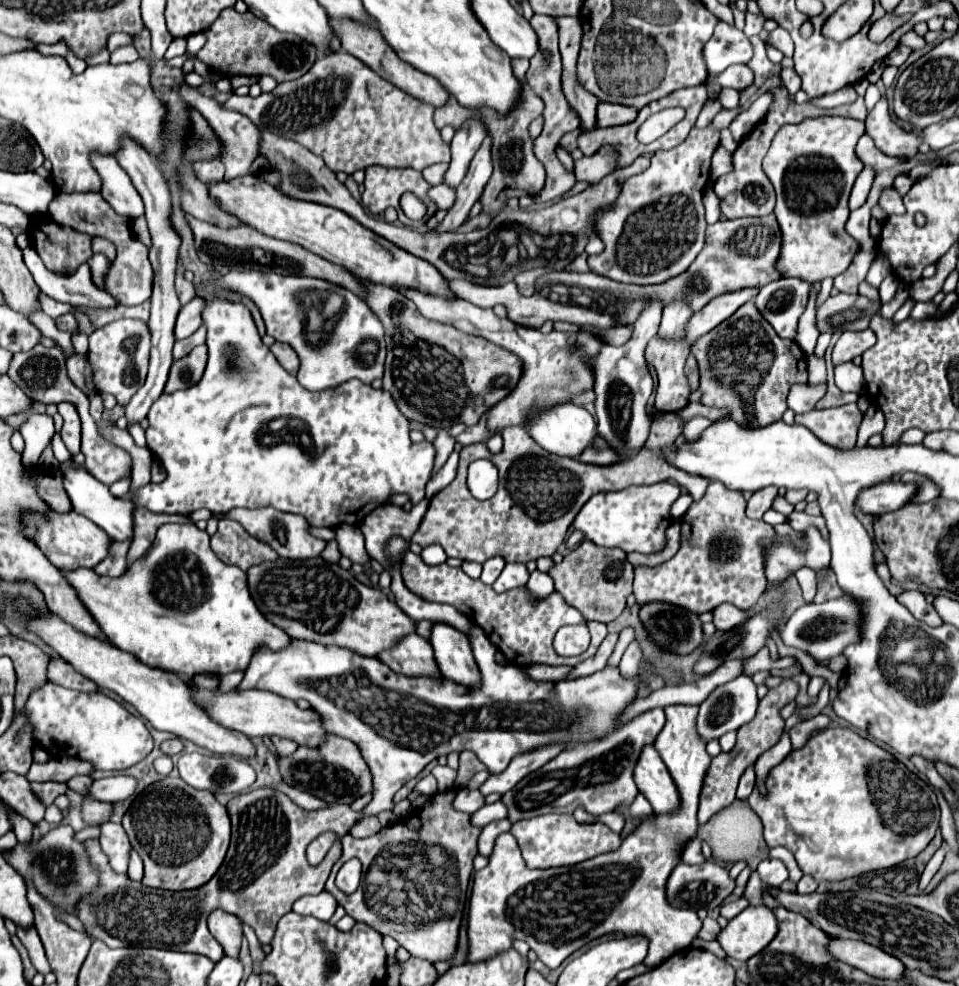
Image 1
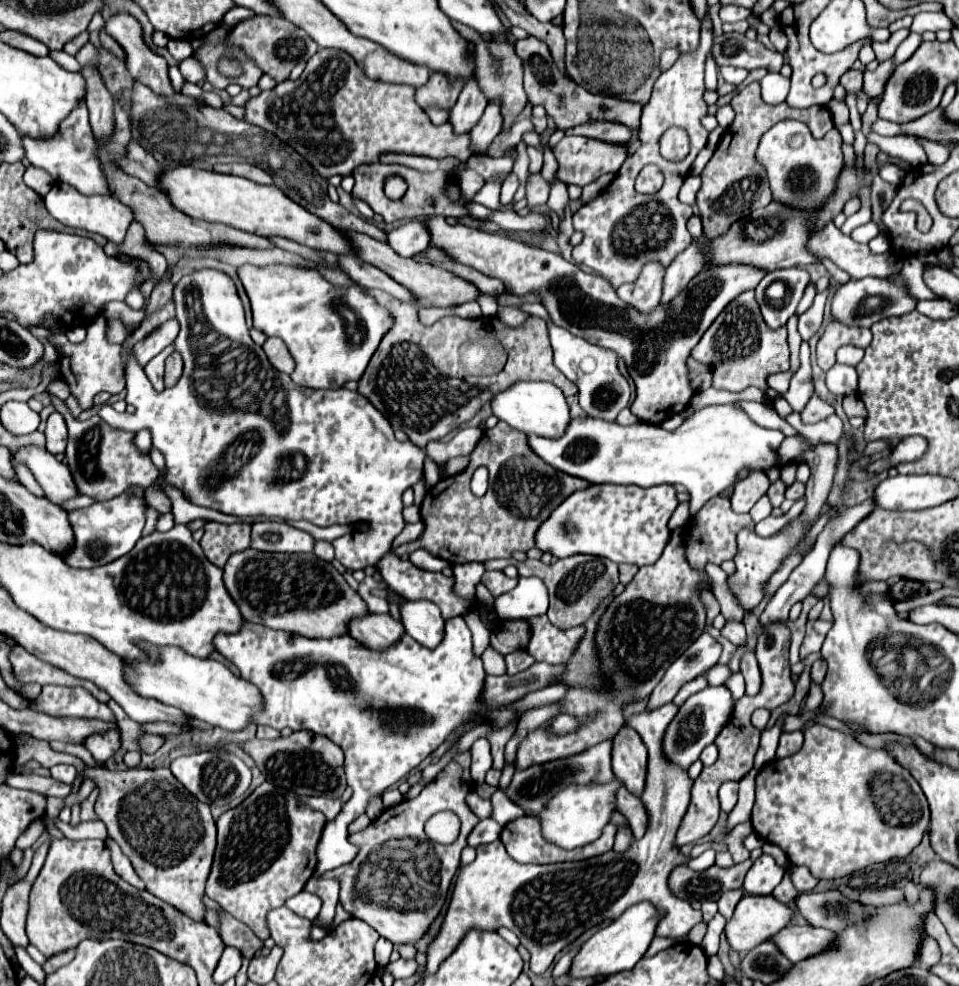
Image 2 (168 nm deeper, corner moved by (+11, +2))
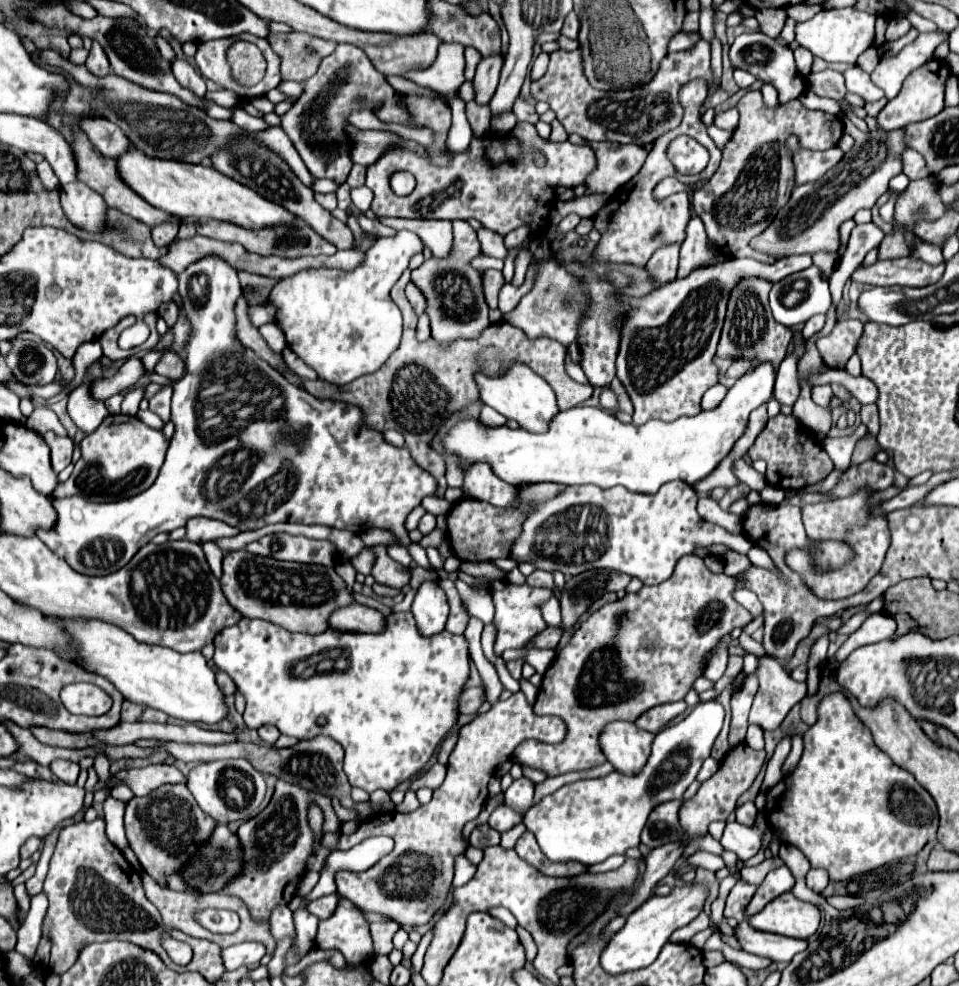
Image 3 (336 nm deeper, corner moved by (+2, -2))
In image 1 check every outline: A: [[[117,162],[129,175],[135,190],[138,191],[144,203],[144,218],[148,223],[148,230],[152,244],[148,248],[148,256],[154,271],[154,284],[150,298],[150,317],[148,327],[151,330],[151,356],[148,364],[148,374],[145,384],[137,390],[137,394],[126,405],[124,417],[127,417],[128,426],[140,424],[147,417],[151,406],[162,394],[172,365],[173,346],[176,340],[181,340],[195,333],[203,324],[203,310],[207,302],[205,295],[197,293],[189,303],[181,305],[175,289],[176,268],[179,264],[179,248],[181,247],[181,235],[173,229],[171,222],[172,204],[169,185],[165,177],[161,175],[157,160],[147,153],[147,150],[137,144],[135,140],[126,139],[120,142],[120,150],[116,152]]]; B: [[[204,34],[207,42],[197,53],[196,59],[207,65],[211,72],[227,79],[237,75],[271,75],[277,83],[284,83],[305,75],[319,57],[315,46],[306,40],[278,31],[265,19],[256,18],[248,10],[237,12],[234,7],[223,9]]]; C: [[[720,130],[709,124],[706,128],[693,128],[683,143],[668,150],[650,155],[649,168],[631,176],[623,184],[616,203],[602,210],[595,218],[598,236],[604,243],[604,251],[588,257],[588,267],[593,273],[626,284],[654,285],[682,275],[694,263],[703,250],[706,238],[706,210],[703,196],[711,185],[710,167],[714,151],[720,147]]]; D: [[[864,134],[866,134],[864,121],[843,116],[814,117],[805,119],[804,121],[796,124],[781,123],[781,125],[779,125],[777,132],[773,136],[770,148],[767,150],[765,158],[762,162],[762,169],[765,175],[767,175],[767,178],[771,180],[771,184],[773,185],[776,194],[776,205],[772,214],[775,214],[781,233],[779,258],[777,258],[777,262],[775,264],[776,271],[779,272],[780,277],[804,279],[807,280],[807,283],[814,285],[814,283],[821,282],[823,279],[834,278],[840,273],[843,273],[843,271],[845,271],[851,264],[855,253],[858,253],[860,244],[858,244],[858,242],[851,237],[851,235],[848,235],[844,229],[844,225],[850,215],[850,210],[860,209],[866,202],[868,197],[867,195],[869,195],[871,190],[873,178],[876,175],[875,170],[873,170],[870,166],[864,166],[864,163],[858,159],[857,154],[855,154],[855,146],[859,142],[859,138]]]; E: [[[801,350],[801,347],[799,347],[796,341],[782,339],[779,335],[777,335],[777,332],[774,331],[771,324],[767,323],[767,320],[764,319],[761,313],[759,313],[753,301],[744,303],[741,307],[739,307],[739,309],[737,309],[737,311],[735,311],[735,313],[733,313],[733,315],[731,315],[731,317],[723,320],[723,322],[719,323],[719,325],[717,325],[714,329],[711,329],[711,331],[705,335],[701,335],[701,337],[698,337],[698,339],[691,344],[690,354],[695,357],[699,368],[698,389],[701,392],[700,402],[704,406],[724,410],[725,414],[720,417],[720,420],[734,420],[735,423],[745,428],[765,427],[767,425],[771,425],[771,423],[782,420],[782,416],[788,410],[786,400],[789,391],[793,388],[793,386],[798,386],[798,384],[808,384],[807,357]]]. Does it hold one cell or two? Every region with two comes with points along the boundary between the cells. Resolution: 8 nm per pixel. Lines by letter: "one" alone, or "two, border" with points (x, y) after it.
A: two, border (181, 305), (174, 322), (173, 331), (176, 339)
B: one
C: one
D: two, border (864, 166), (852, 184), (847, 200), (849, 210)
E: one

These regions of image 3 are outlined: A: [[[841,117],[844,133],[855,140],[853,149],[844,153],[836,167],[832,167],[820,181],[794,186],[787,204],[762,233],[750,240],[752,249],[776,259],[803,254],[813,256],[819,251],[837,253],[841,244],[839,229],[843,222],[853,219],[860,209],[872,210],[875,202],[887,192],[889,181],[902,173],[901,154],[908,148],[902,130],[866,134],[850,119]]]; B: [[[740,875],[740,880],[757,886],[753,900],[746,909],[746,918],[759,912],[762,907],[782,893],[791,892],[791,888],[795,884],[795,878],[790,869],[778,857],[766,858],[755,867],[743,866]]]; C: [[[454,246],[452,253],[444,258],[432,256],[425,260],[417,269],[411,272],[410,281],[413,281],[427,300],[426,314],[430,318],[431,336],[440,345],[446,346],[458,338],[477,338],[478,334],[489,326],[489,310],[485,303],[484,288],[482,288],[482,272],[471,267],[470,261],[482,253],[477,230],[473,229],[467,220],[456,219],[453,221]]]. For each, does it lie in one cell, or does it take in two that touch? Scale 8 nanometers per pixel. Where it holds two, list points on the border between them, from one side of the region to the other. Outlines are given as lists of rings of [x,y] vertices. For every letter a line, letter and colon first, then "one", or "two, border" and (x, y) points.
A: one
B: two, border (783, 865), (780, 864), (773, 868), (757, 886)
C: one

